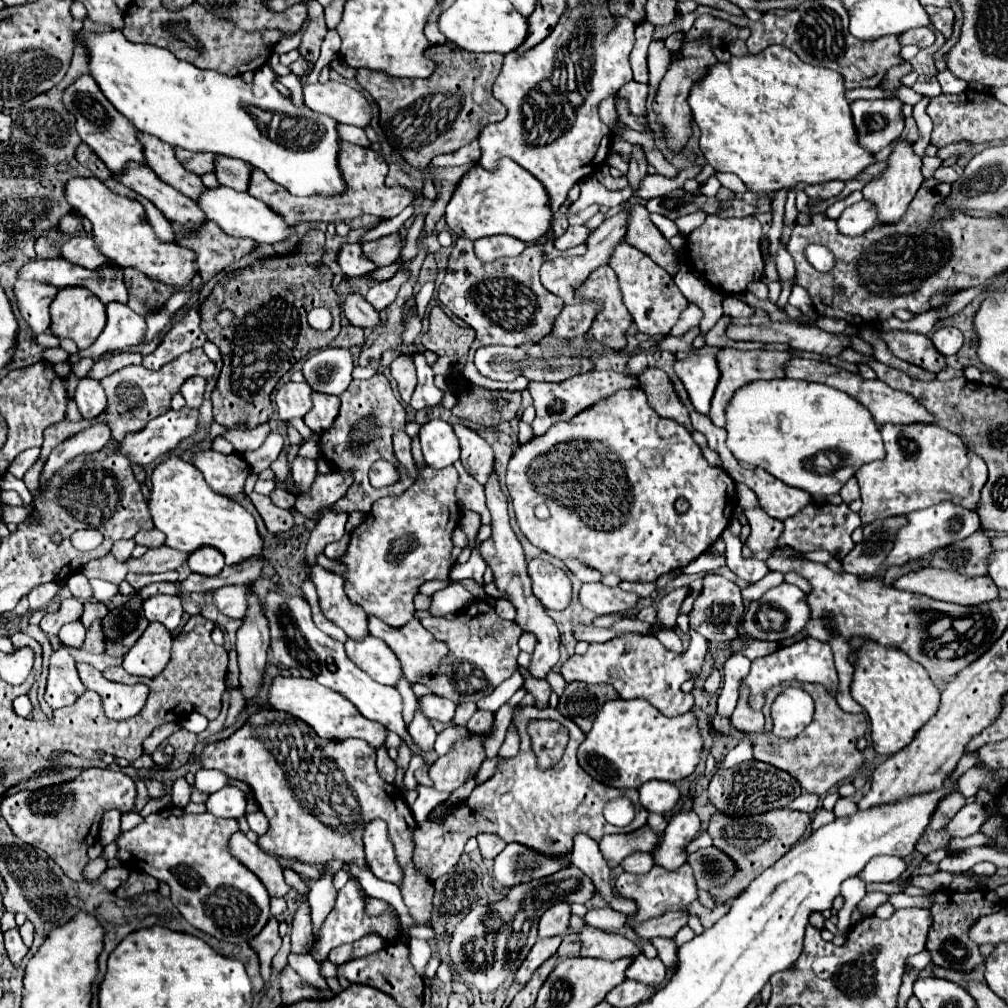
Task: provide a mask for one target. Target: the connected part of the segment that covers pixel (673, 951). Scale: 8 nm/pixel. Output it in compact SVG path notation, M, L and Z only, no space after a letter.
M653 937L651 943L655 945L657 953L659 953L659 959L669 967L669 969L677 969L677 943L673 939L667 939L667 937Z

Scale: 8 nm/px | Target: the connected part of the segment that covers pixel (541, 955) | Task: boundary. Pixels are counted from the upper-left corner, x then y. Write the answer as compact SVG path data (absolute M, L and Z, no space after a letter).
M561 937L539 939L539 941L533 945L533 949L529 951L527 959L525 959L525 961L521 963L521 967L517 969L517 973L515 973L515 983L519 983L519 985L529 983L533 971L535 971L543 961L547 961L551 955L555 955L557 949L559 949L559 945L561 945Z

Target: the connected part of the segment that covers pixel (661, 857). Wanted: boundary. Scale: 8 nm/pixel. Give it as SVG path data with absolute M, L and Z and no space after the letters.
M695 811L677 813L669 819L669 825L663 835L663 843L657 851L653 851L653 863L667 871L677 871L683 863L687 863L687 843L695 839L699 831L699 817Z

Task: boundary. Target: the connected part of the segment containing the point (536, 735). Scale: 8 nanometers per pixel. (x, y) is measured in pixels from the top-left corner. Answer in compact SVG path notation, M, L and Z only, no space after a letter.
M533 721L529 725L529 733L533 739L533 749L539 759L539 767L555 765L565 747L567 747L567 731L557 721Z

